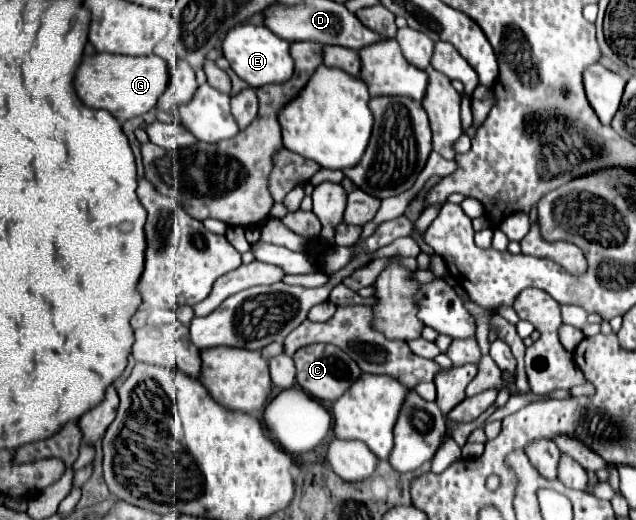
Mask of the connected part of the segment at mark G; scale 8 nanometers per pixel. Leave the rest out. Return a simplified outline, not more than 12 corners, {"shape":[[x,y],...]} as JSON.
{"shape":[[82,56],[74,90],[118,122],[168,88],[160,56]]}

